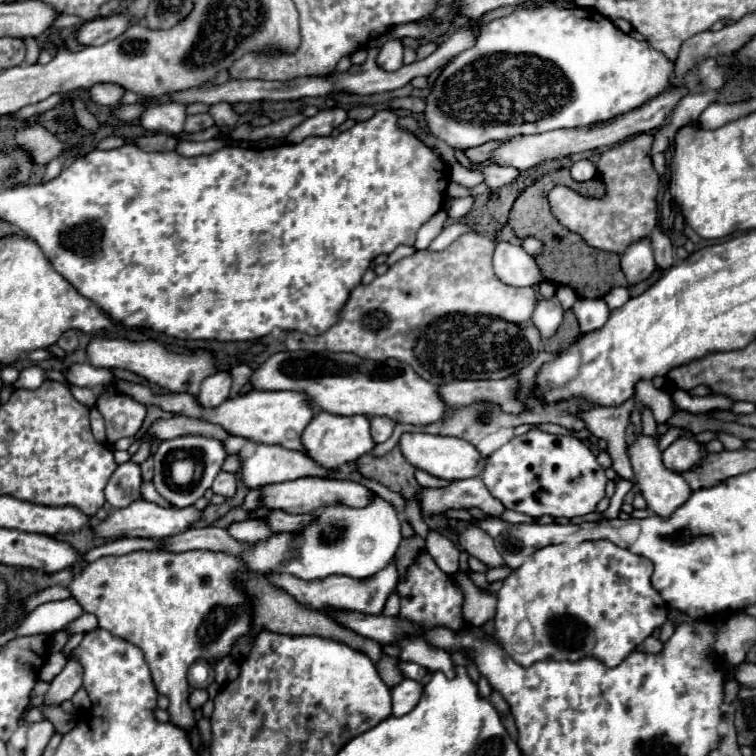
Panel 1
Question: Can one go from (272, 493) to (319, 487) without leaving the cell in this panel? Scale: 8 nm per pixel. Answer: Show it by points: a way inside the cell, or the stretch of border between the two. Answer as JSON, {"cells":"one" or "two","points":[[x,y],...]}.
{"cells":"one","points":[[295,489]]}

